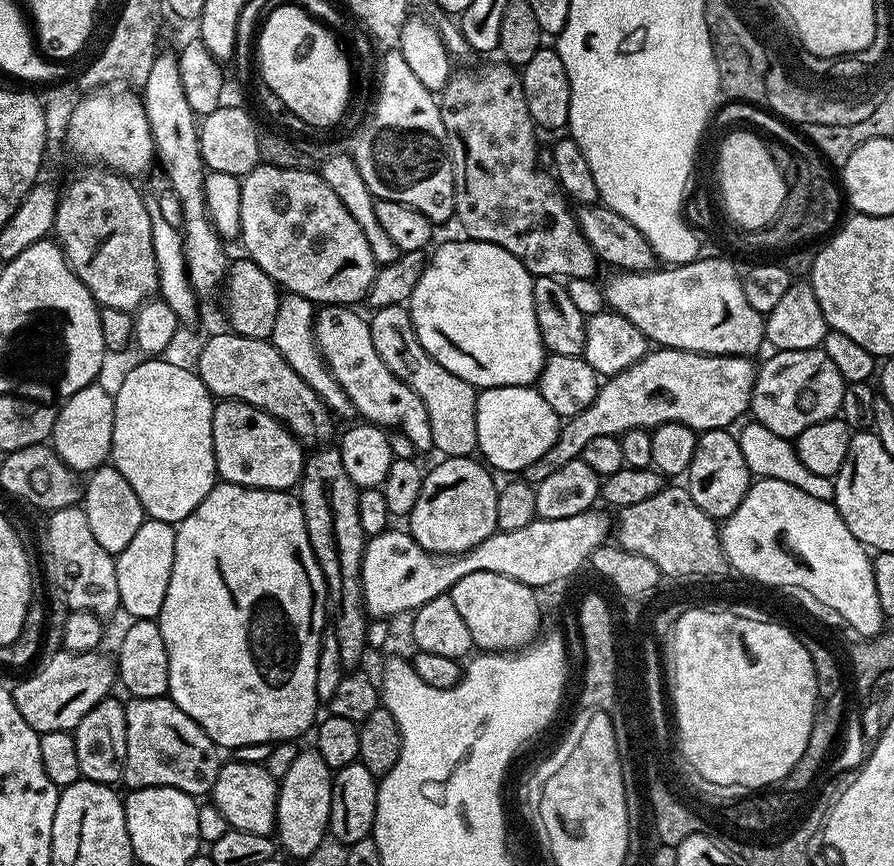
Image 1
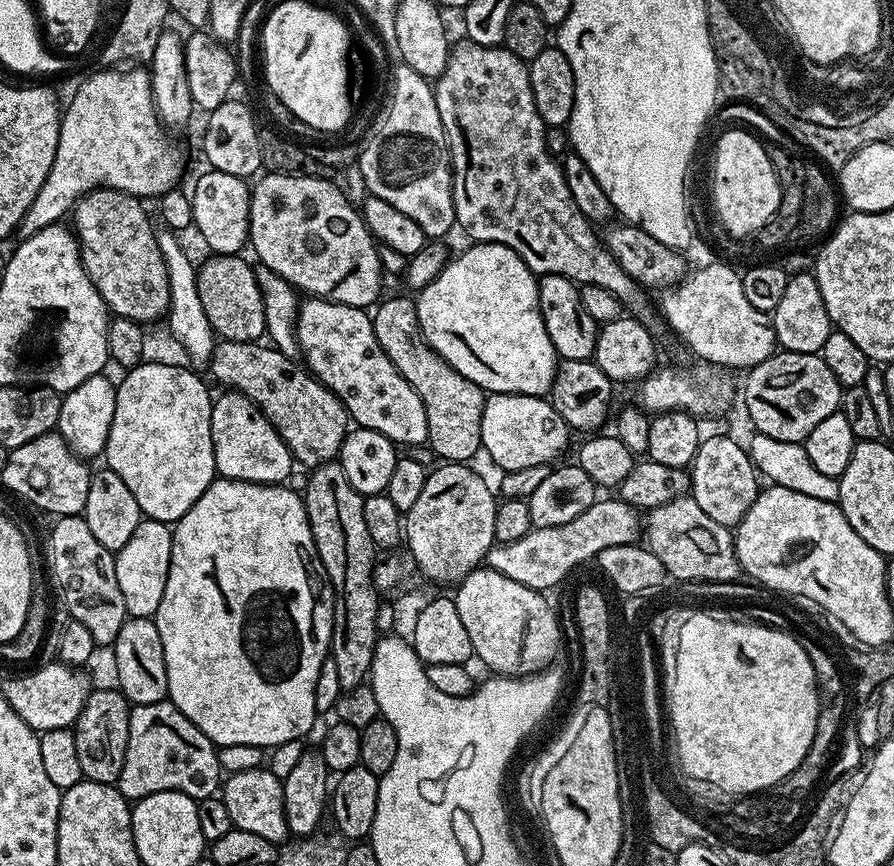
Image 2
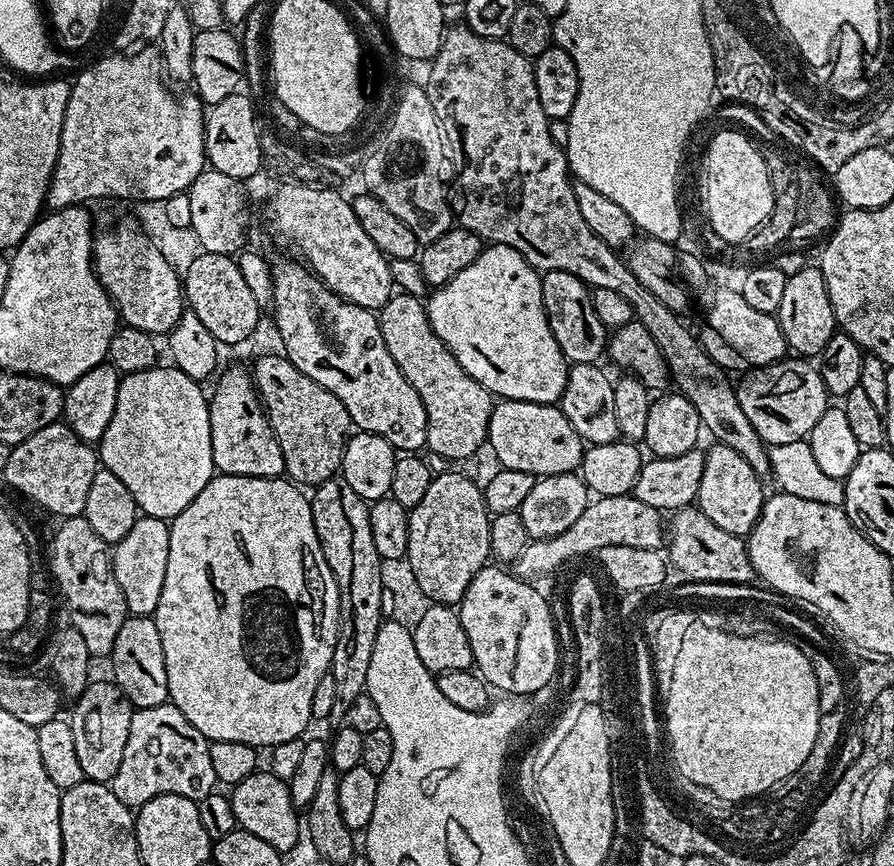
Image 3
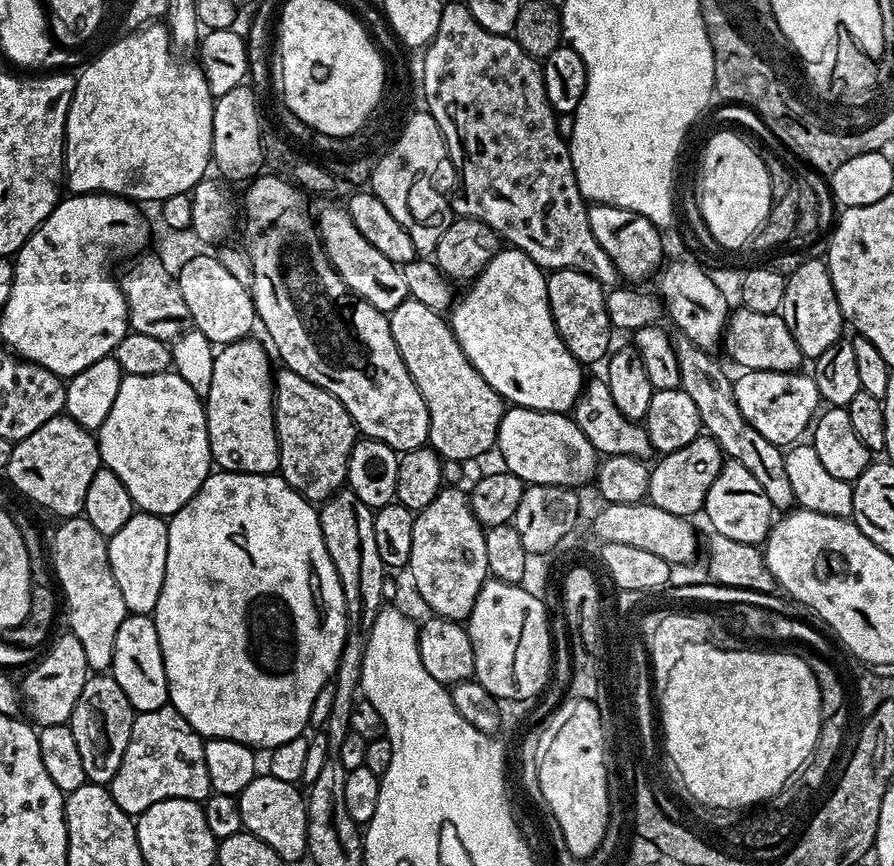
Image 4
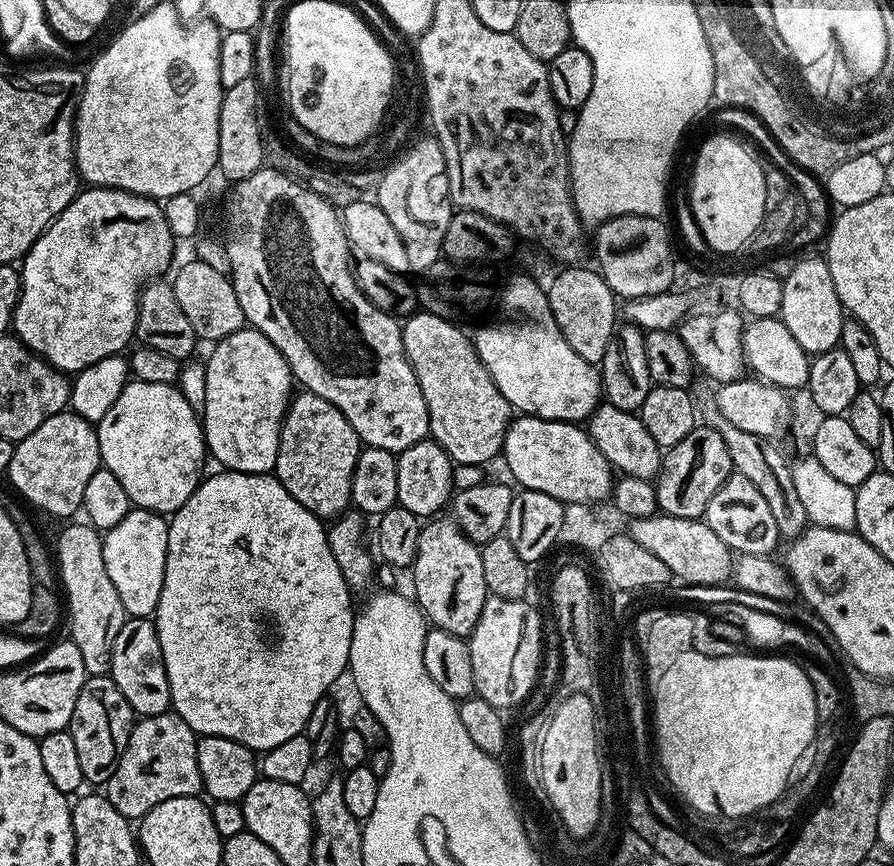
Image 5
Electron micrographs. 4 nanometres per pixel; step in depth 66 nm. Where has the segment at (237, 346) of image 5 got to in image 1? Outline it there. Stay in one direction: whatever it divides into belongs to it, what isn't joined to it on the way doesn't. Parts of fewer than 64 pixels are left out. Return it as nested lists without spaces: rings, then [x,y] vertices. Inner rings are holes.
[[[220,400],[212,410],[216,471],[221,481],[282,492],[299,485],[305,449],[280,421],[241,400]]]

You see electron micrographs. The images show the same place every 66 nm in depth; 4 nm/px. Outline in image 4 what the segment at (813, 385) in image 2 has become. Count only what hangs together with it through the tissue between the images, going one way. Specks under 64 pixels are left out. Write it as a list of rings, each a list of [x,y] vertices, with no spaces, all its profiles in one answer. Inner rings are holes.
[[[744,370],[739,373],[740,377],[738,375],[735,377],[732,385],[734,402],[738,404],[738,410],[742,410],[742,418],[746,418],[746,422],[750,422],[750,426],[754,426],[754,430],[758,430],[762,438],[766,438],[766,442],[791,446],[803,437],[800,436],[803,432],[805,435],[809,431],[822,401],[818,394],[818,386],[812,380],[811,375],[804,373],[803,376],[802,373],[803,371],[800,370],[794,372],[749,372]]]

